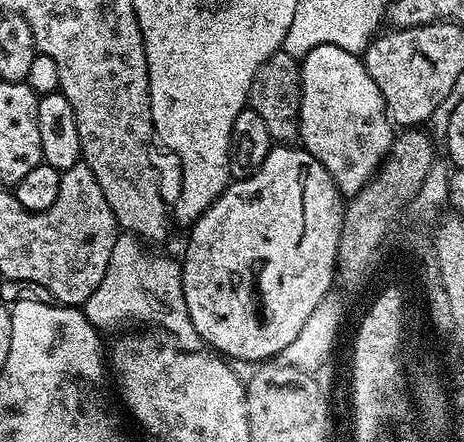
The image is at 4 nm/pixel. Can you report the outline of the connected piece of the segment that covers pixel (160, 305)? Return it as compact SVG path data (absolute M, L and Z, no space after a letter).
M119 234L116 245L112 245L112 257L104 273L104 281L88 297L84 310L88 321L99 332L106 333L109 327L118 327L129 319L139 319L150 323L151 328L169 333L174 342L184 351L201 351L204 344L192 317L188 317L188 301L184 301L182 284L182 264L177 258L169 259L166 255L157 255L134 235Z

